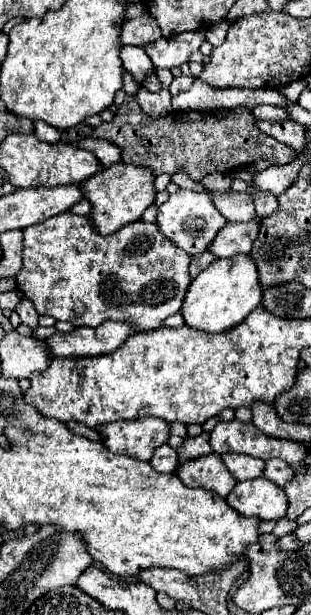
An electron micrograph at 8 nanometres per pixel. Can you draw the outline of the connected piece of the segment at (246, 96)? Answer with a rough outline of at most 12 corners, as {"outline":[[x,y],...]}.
{"outline":[[199,80],[173,96],[177,112],[289,106],[273,88],[217,90]]}

